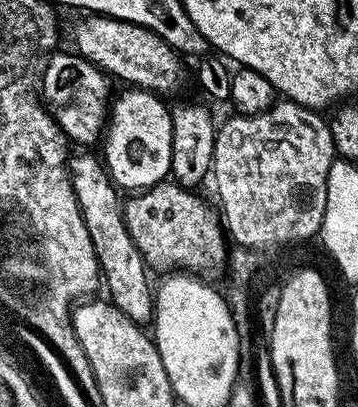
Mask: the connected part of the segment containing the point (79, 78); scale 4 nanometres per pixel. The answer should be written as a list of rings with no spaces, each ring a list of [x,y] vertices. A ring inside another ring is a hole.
[[[54,52],[45,59],[40,70],[40,101],[63,134],[78,148],[94,148],[99,145],[108,125],[108,107],[112,102],[111,79],[100,67],[82,58],[77,52],[58,54]]]

